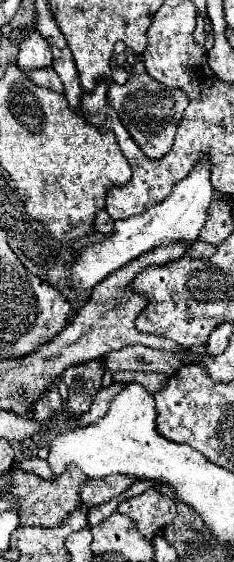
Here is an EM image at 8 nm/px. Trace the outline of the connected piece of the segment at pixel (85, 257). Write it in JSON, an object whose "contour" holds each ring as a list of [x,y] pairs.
{"contour":[[[208,157],[198,159],[194,167],[190,169],[188,177],[180,179],[164,201],[146,209],[142,215],[136,215],[130,219],[118,219],[114,223],[114,231],[104,235],[102,241],[82,247],[80,255],[74,257],[72,267],[70,267],[70,287],[80,297],[86,299],[96,283],[106,279],[110,273],[114,273],[128,261],[146,253],[148,249],[162,245],[162,243],[172,243],[172,241],[194,241],[206,221],[206,209],[212,197],[210,173],[212,173],[210,159]]]}

